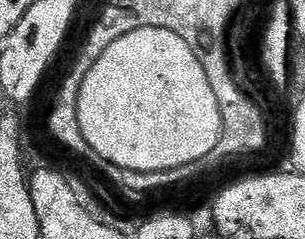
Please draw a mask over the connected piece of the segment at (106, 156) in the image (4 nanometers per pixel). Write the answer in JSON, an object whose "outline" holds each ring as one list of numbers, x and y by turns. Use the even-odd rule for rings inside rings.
{"outline":[[164,28,133,30,120,36,120,40,108,44,108,48,102,53,100,60,96,60,96,64,92,64,88,76,84,76,82,87,78,93,78,119,80,120,80,132,84,132,84,140,88,140,88,144,98,154,102,162,111,162,122,170,135,170,137,174,143,176,155,174,161,170,175,170,181,166,198,162,202,158,210,158,216,144,222,139,222,106,216,100,216,92,212,92,212,84,208,84,208,76,204,72,200,60,194,55,192,48,188,48,188,44,184,40,180,40,180,36,176,36,176,32,168,32]]}

